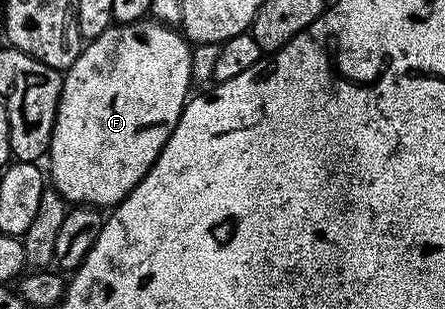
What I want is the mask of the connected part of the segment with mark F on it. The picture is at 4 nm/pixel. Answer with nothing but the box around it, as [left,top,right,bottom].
[46,20,193,208]

